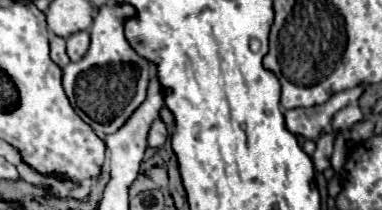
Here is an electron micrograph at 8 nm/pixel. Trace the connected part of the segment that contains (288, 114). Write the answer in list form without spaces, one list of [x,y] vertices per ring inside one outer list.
[[[359,85],[355,89],[345,89],[341,93],[335,93],[327,103],[313,105],[307,109],[289,109],[285,111],[285,123],[287,129],[295,135],[301,135],[303,139],[315,139],[321,135],[321,131],[331,127],[333,115],[349,105],[351,101],[357,101],[365,91],[365,85]]]

